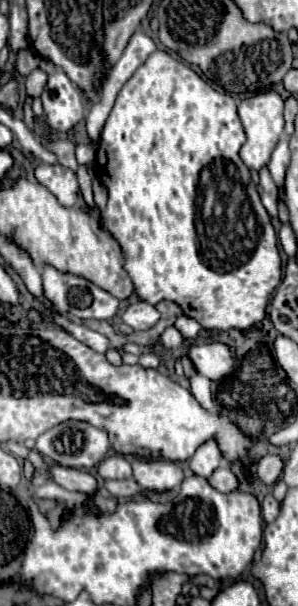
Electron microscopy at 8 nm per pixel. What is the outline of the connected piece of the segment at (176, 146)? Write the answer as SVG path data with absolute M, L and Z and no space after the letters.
M155 51L149 55L149 59L135 71L135 75L125 83L125 87L119 91L117 101L105 121L105 127L101 131L99 139L99 153L95 159L95 173L99 181L109 191L109 201L105 211L101 213L105 227L115 235L119 241L123 255L125 255L125 269L135 283L135 291L141 299L145 299L151 305L157 305L163 299L175 301L187 317L197 319L205 329L209 331L227 331L231 327L249 329L251 325L259 323L265 317L265 307L271 299L273 289L281 281L281 257L277 249L277 235L271 225L271 217L267 209L263 207L257 185L251 183L251 175L247 165L239 159L239 149L245 143L245 131L237 115L237 103L228 92L215 90L213 86L201 79L193 69L185 67L181 61L175 61L165 51Z

